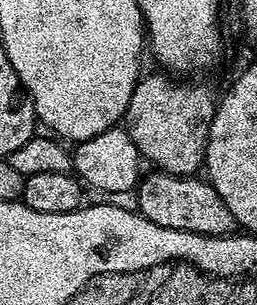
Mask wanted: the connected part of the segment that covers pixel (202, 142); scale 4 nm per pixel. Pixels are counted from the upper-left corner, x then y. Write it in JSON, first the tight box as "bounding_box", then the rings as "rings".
{"bounding_box":[125,72,216,176],"rings":[[[163,72],[140,77],[139,83],[133,88],[133,96],[129,100],[129,108],[125,119],[127,135],[139,149],[140,155],[152,162],[164,174],[181,174],[195,176],[204,169],[207,161],[207,141],[209,140],[210,120],[215,114],[216,95],[211,95],[207,86],[178,86],[170,82]]]}

